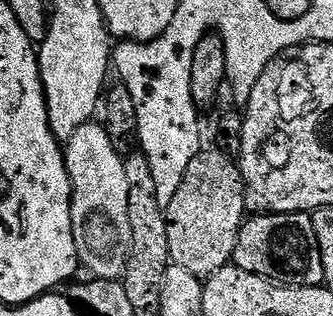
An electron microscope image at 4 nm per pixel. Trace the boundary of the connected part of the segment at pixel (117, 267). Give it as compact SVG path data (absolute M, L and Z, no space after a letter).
M96 121L80 125L70 139L65 140L66 168L70 174L70 220L74 234L73 254L90 270L96 279L121 280L126 273L128 257L132 249L132 225L128 221L128 173L124 173L126 160L112 145L108 133Z

